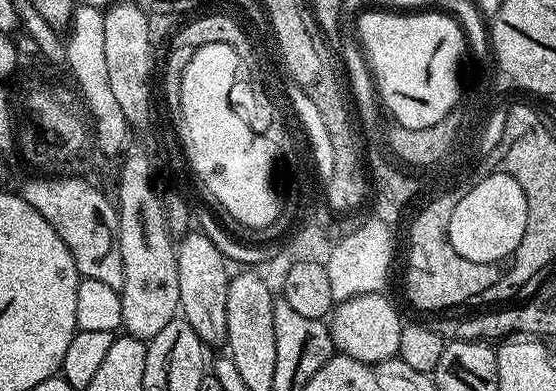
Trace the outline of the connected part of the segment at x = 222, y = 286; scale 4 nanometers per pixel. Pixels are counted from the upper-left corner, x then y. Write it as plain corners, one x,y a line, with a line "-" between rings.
191,229
178,240
175,248
177,257
177,285
181,285
179,310
182,318
197,333
197,337
208,348
222,348
227,342
227,322
225,321
225,297
229,293
229,285
233,278
227,272
229,260
209,241
202,230

